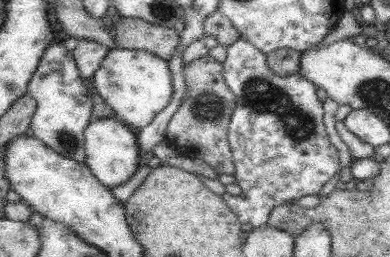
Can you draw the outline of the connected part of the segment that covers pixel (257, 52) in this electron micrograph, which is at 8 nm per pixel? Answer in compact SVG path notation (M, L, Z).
M241 39L226 47L226 57L223 61L223 79L225 79L225 85L230 87L233 93L236 94L237 109L235 109L231 120L228 141L232 147L233 158L236 163L235 183L242 189L241 196L229 197L225 195L225 199L233 207L234 213L240 215L241 221L247 223L248 228L269 225L270 214L273 212L273 209L277 208L277 205L287 205L291 200L296 201L308 195L317 196L319 191L321 191L321 187L323 187L323 183L329 181L335 173L339 174L341 167L339 167L339 159L337 159L337 149L329 143L329 139L327 139L327 135L323 131L323 123L321 123L321 113L323 111L321 111L321 103L319 103L317 95L315 95L315 86L312 82L307 80L301 72L290 76L281 76L281 74L275 73L269 66L268 54L261 51L256 45L253 45L253 42Z

